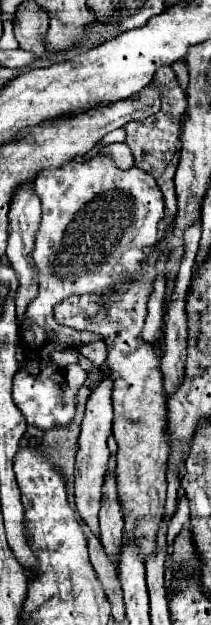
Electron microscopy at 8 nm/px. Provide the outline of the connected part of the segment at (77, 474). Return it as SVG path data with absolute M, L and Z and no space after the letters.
M104 379L90 395L86 403L86 415L82 419L82 431L78 437L78 453L76 453L76 467L74 467L74 497L76 497L76 509L80 517L86 521L90 531L98 537L98 511L100 511L100 499L102 499L102 483L108 469L108 445L106 439L112 435L112 379Z

